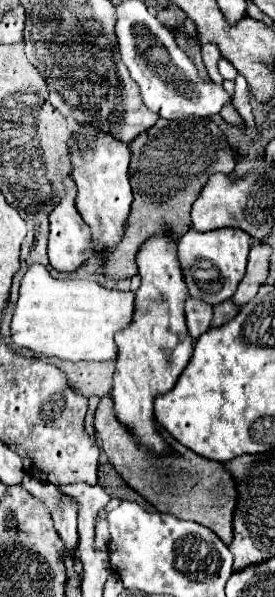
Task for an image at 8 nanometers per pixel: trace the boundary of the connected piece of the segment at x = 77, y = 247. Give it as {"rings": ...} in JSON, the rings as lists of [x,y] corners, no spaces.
{"rings":[[[72,178],[64,180],[66,184],[66,196],[64,200],[52,210],[50,214],[50,240],[48,240],[48,256],[50,256],[50,266],[58,272],[76,272],[82,264],[86,264],[92,256],[94,256],[94,248],[90,246],[92,238],[90,238],[90,228],[86,226],[86,222],[82,220],[82,216],[78,214],[76,206],[74,206],[74,198],[76,198],[76,186],[72,182]]]}

